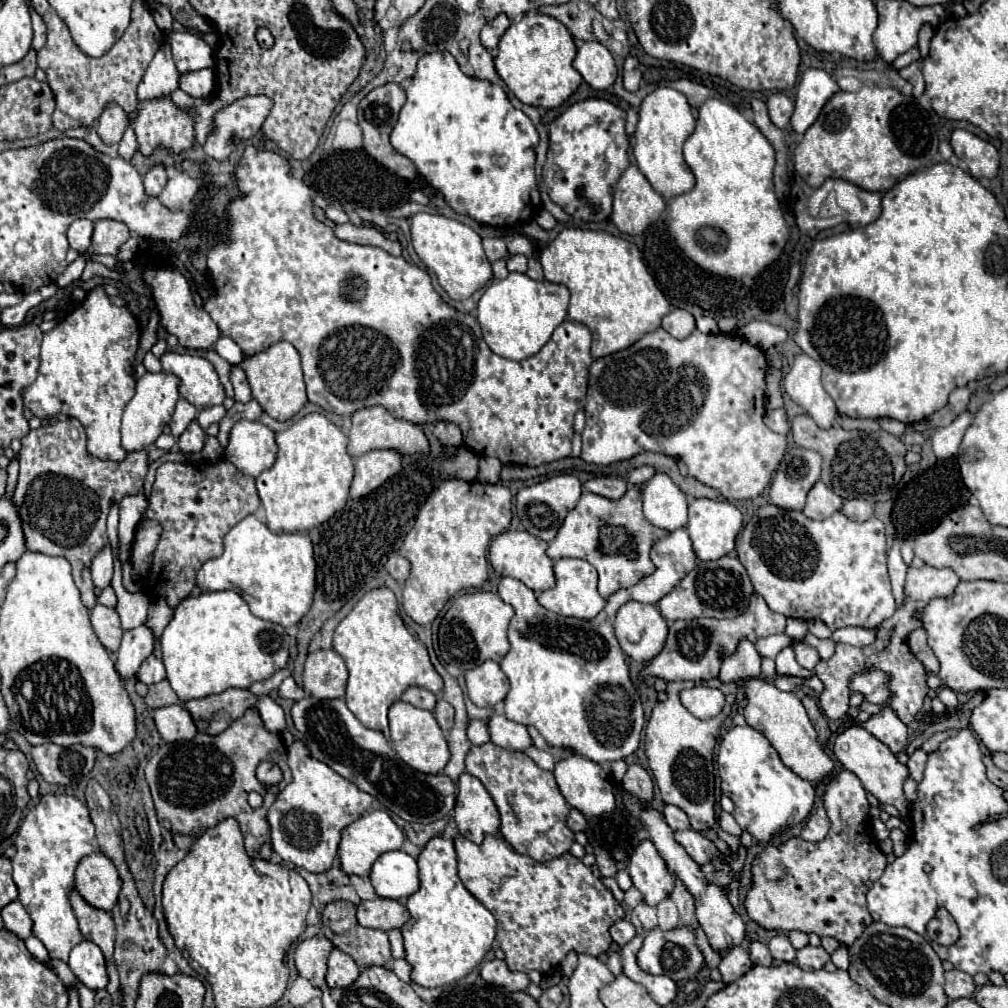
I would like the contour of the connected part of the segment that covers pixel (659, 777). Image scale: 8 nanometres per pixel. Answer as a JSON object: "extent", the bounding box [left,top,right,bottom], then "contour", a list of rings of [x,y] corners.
{"extent":[646,678,738,832],"contour":[[[720,678],[708,680],[708,686],[718,688],[726,696],[724,710],[710,720],[694,718],[680,704],[678,692],[682,688],[692,688],[692,686],[696,686],[696,682],[692,682],[692,680],[668,682],[668,688],[666,688],[668,700],[658,702],[654,706],[648,726],[646,726],[646,758],[648,758],[648,766],[654,774],[654,778],[658,782],[662,800],[666,804],[674,804],[680,810],[684,810],[688,814],[694,830],[706,832],[714,824],[714,802],[716,802],[716,798],[714,798],[714,764],[712,764],[714,746],[716,746],[716,738],[718,738],[722,720],[730,714],[730,708],[736,700],[738,686],[734,682],[724,684]]]}

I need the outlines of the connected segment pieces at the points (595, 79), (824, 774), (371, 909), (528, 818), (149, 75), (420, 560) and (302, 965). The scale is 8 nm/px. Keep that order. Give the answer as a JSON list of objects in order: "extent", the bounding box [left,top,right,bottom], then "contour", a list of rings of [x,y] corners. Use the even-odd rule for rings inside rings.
[{"extent":[574,42,616,90],"contour":[[[584,42],[574,58],[574,68],[594,90],[606,90],[616,80],[614,58],[600,42]]]},{"extent":[744,680,834,786],"contour":[[[750,680],[746,684],[746,696],[748,696],[748,706],[744,708],[746,722],[768,738],[768,742],[780,754],[780,760],[786,764],[786,768],[790,768],[796,776],[814,786],[832,776],[834,762],[818,744],[816,730],[810,724],[800,698],[796,698],[792,692],[780,692],[778,688],[762,680]]]},{"extent":[358,900,410,930],"contour":[[[366,900],[358,904],[358,922],[366,928],[378,928],[378,930],[394,930],[402,928],[410,920],[410,914],[404,904],[398,900]]]},{"extent":[466,742,574,860],"contour":[[[492,742],[470,748],[466,756],[466,772],[476,776],[492,796],[502,818],[500,832],[516,852],[534,860],[550,860],[570,850],[574,842],[574,832],[566,828],[570,806],[558,792],[554,772],[540,770],[524,752],[504,750]]]},{"extent":[138,42,180,100],"contour":[[[168,42],[162,44],[162,48],[156,52],[154,60],[144,72],[142,82],[138,84],[138,100],[152,100],[162,94],[170,94],[178,88],[178,76],[180,72],[174,66],[170,46]]]},{"extent":[400,480,512,624],"contour":[[[446,480],[446,484],[440,484],[440,488],[436,488],[434,494],[430,494],[422,504],[416,516],[416,524],[406,534],[400,548],[400,556],[408,558],[412,564],[402,596],[402,606],[406,614],[416,624],[430,624],[456,592],[468,588],[480,588],[488,580],[486,550],[490,546],[490,540],[494,534],[502,534],[508,528],[510,520],[512,520],[512,494],[508,488],[500,484],[480,484],[464,480]]]},{"extent":[294,936,334,986],"contour":[[[314,936],[314,938],[306,938],[298,944],[296,952],[294,952],[294,960],[296,960],[296,968],[300,972],[300,976],[304,976],[306,980],[310,980],[312,986],[324,986],[324,976],[326,976],[326,960],[330,956],[330,950],[334,948],[334,944],[326,938],[326,936]]]}]

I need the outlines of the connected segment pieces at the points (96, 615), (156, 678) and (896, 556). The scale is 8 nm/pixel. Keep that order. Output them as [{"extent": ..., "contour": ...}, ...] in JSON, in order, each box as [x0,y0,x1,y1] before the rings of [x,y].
[{"extent":[90,604,122,652],"contour":[[[96,604],[92,610],[90,610],[90,620],[92,620],[92,630],[98,638],[98,642],[110,650],[110,652],[116,652],[118,646],[120,646],[120,640],[122,640],[122,626],[120,626],[120,620],[118,620],[118,614],[108,608],[108,606],[102,606],[102,604]]]},{"extent":[136,656,166,686],"contour":[[[154,656],[146,658],[144,664],[140,666],[136,678],[138,678],[140,682],[144,682],[146,686],[156,684],[156,682],[162,682],[162,680],[166,678],[166,672],[164,672],[164,664],[162,664],[162,660],[158,660],[158,658],[154,658]]]},{"extent":[888,540,908,608],"contour":[[[898,540],[894,542],[892,550],[888,552],[888,574],[892,580],[892,592],[896,598],[896,606],[900,608],[904,604],[904,582],[906,582],[906,570],[908,566],[904,564],[900,550],[898,550]]]}]

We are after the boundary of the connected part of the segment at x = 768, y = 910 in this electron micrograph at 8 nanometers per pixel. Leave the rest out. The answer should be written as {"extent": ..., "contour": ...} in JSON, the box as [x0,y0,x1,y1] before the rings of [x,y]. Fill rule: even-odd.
{"extent":[746,770,886,946],"contour":[[[848,770],[836,774],[824,794],[824,806],[828,818],[832,820],[830,834],[822,842],[804,842],[802,838],[790,838],[782,846],[768,846],[752,864],[754,886],[746,896],[746,910],[748,916],[758,922],[766,930],[800,930],[800,932],[814,932],[820,938],[832,936],[846,946],[854,944],[854,940],[864,932],[866,926],[872,924],[870,914],[866,912],[866,892],[870,886],[882,876],[886,868],[886,856],[882,854],[878,842],[870,834],[870,816],[868,816],[868,800],[866,790],[862,788],[858,776]]]}

